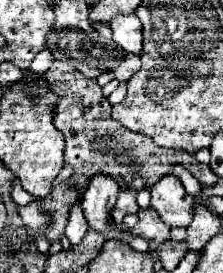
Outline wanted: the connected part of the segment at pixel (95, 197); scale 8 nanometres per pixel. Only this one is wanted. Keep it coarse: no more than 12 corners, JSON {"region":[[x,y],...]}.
{"region":[[94,176],[80,204],[90,228],[107,239],[146,252],[149,245],[114,230],[110,210],[120,188],[112,178]]}

